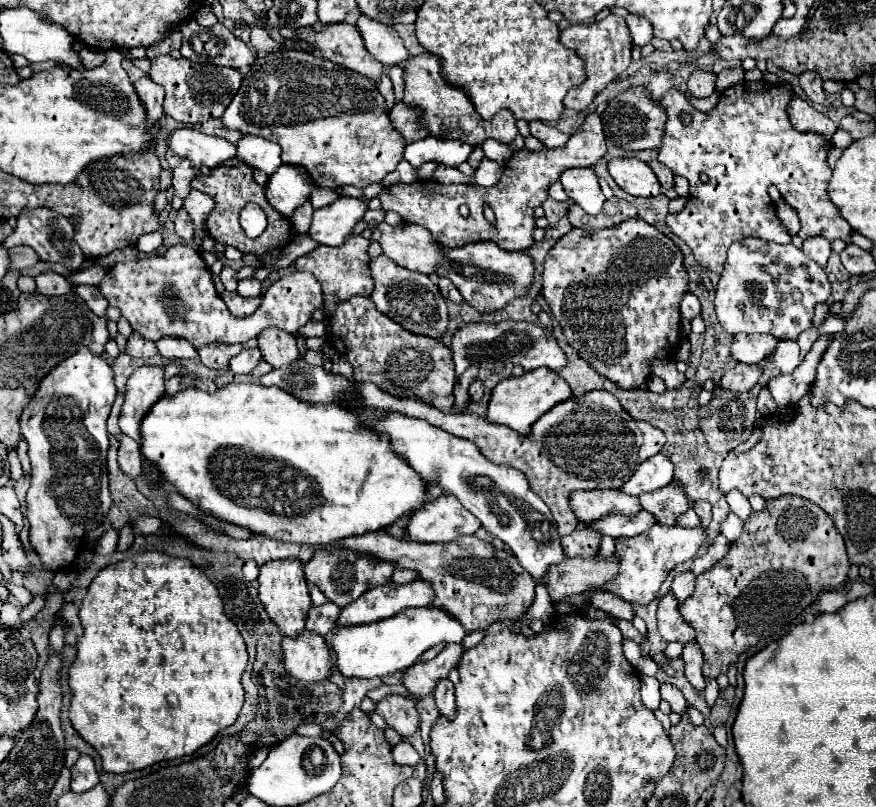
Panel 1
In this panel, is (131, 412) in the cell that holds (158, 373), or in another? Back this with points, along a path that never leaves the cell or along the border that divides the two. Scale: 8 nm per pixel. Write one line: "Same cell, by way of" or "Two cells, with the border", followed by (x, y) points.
Same cell, by way of (135, 389), (130, 410)

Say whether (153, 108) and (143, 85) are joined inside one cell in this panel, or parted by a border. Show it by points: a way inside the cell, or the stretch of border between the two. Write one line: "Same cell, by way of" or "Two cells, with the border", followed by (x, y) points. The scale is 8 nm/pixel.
Same cell, by way of (150, 96)

